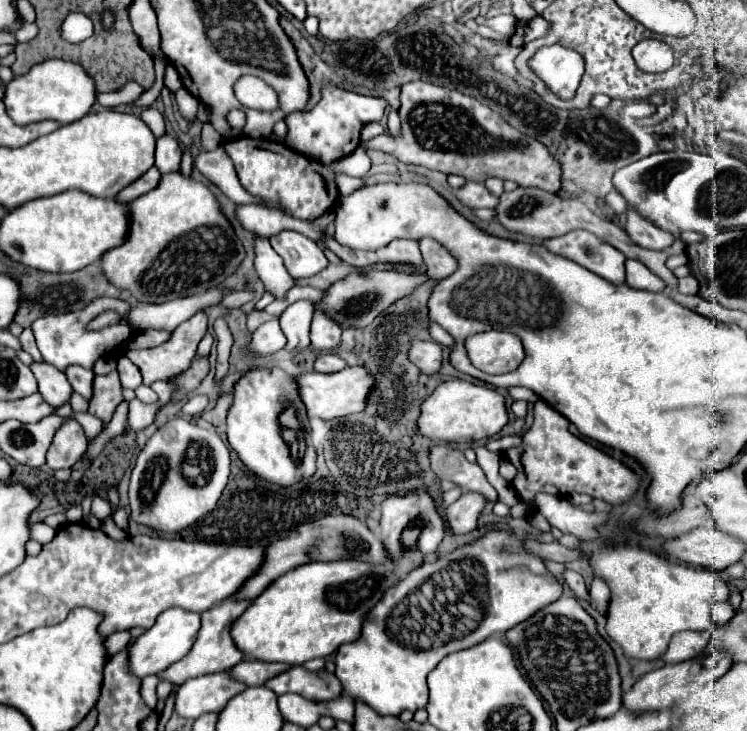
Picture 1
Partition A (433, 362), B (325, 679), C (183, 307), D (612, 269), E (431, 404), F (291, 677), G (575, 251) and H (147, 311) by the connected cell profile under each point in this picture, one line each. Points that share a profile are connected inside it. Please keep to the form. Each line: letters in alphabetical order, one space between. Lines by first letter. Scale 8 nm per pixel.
A
B F
C H
D G
E

